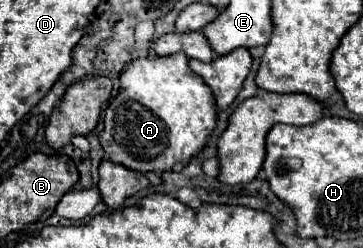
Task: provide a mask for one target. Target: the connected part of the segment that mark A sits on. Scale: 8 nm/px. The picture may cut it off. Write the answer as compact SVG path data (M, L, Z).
M175 53L169 57L157 59L135 59L125 65L119 75L121 87L119 95L109 101L105 109L103 131L99 135L101 147L105 149L105 157L113 163L121 163L135 171L169 171L175 163L189 163L195 153L199 153L205 143L207 135L213 133L217 121L217 107L211 89L199 75L195 75L189 67L189 57L183 53Z

